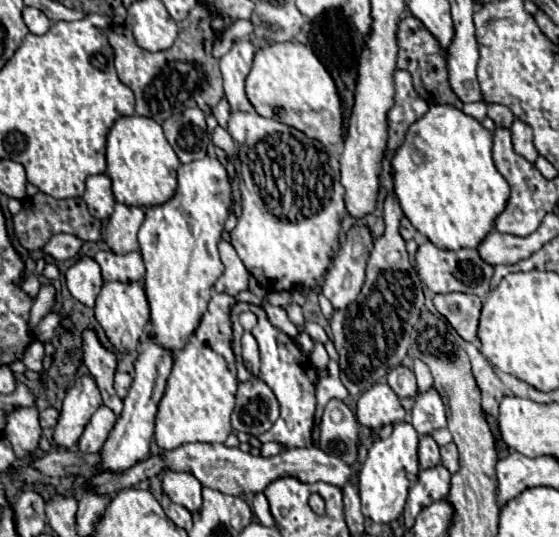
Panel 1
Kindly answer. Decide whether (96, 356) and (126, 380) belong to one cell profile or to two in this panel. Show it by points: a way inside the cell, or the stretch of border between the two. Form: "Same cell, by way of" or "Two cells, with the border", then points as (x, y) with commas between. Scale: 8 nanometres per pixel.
Two cells, with the border (119, 368), (117, 370), (117, 373), (114, 375), (113, 386), (116, 390), (116, 393), (118, 394), (118, 397), (121, 397), (123, 400)

